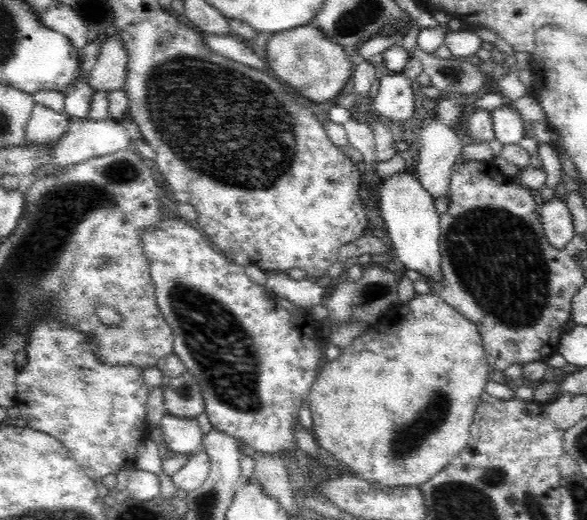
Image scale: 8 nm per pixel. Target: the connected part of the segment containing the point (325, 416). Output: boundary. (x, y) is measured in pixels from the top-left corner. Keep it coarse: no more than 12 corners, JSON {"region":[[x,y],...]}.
{"region":[[415,293],[310,388],[355,476],[421,486],[469,442],[477,323]]}

